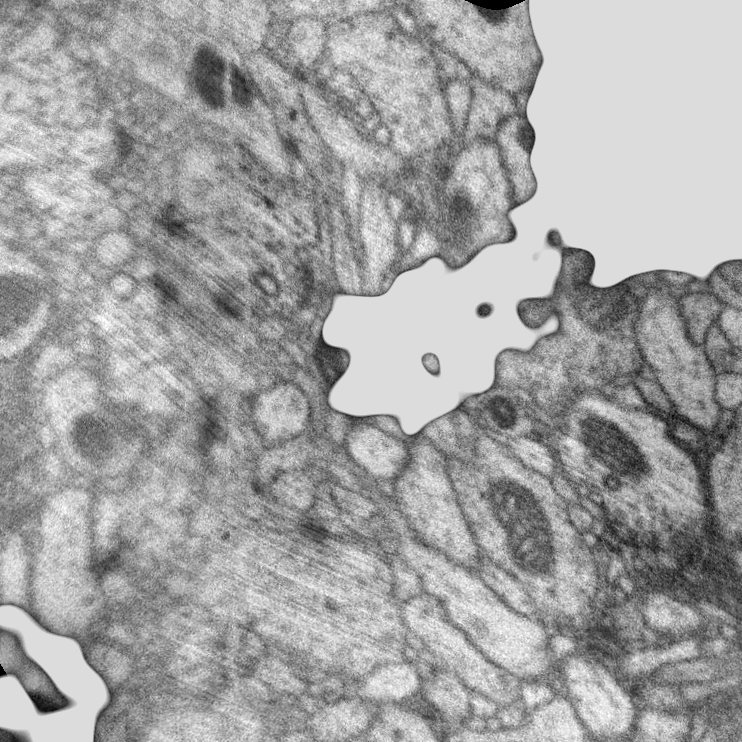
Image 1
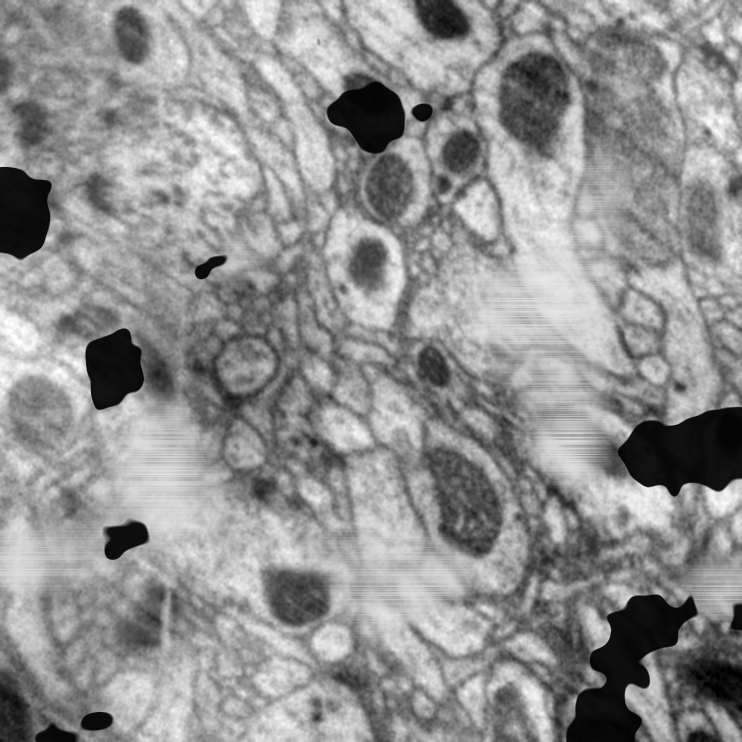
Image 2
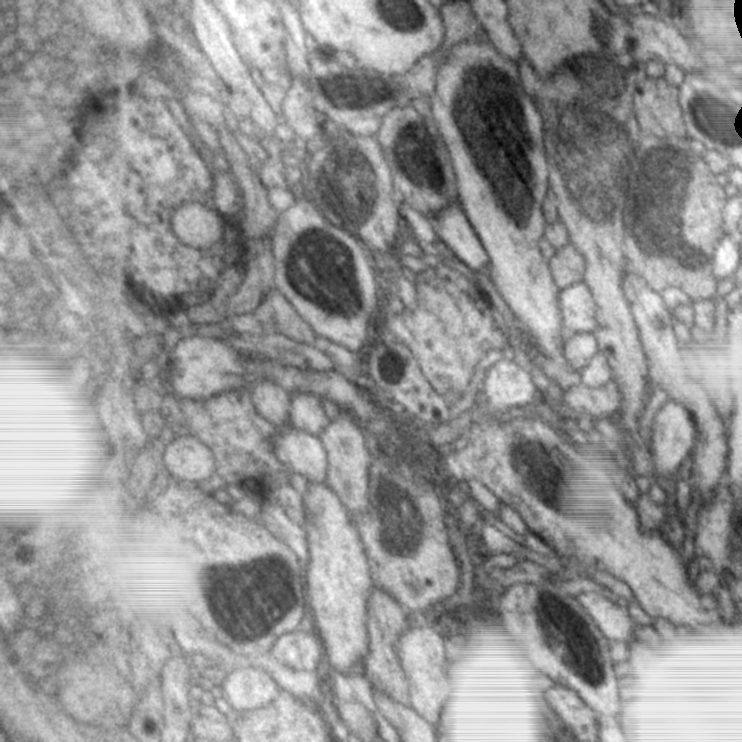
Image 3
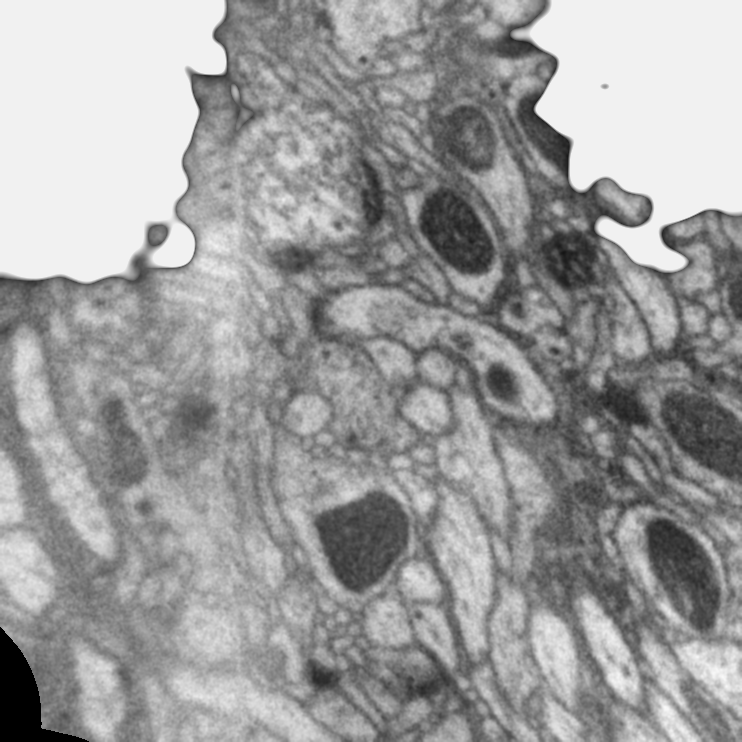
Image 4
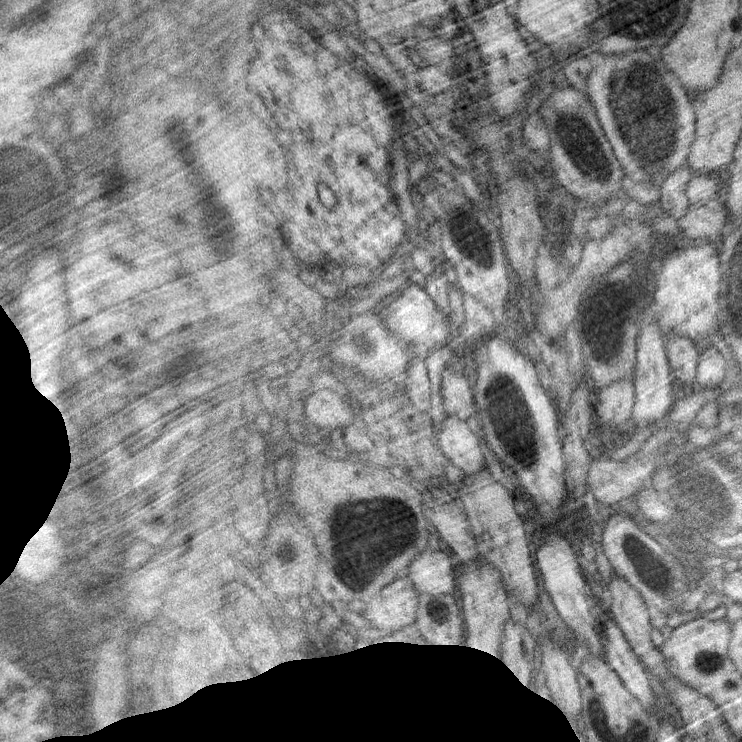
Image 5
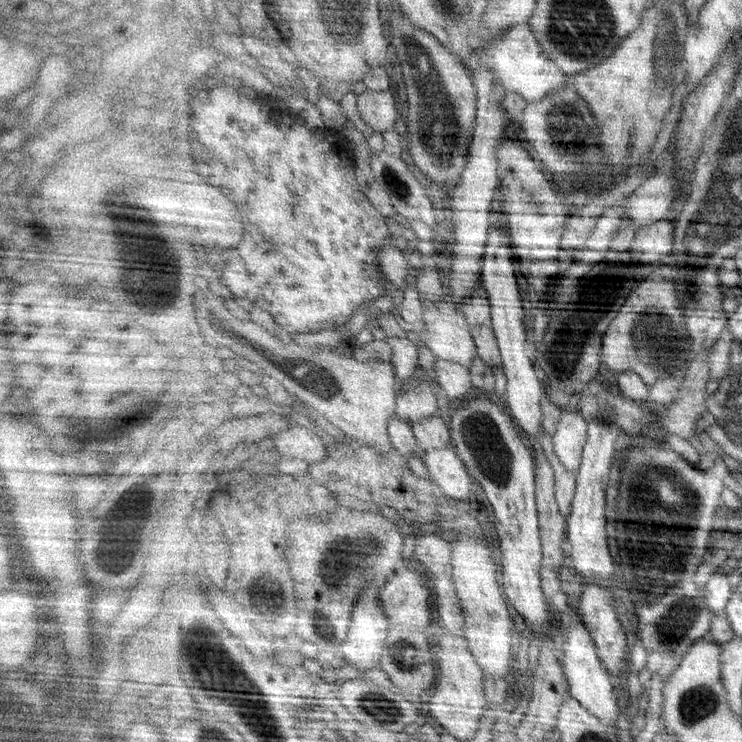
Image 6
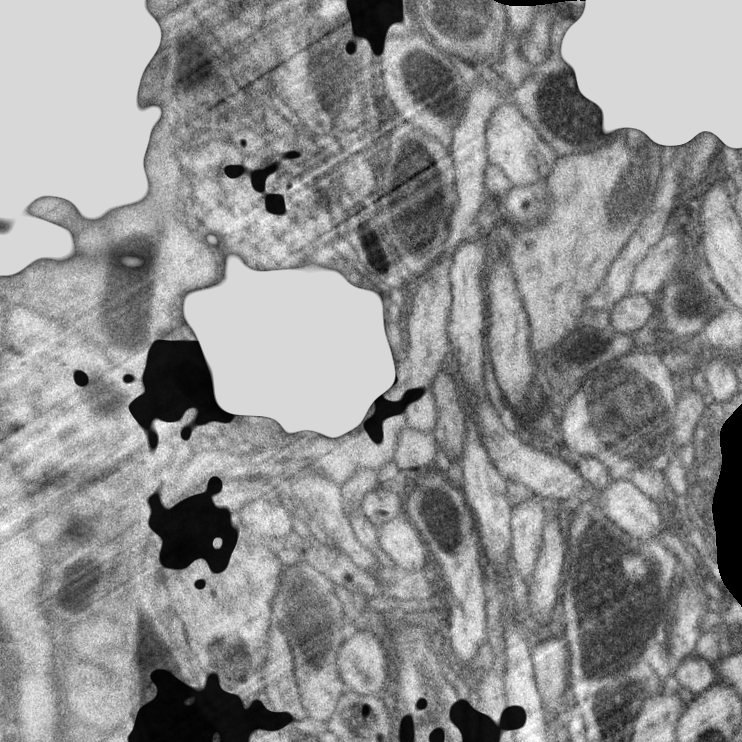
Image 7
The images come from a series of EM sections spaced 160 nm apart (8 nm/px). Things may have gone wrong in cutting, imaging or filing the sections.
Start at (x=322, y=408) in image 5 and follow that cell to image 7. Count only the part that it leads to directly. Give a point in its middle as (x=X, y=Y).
(x=266, y=518)

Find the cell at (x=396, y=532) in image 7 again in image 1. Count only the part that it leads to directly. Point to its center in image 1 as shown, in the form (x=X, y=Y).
(x=383, y=456)

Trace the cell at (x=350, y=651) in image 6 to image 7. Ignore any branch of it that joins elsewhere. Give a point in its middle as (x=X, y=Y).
(x=313, y=618)

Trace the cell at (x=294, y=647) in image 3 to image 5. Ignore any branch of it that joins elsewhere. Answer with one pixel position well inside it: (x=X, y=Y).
(x=433, y=573)

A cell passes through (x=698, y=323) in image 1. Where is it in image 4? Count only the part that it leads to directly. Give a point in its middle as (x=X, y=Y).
(x=687, y=225)

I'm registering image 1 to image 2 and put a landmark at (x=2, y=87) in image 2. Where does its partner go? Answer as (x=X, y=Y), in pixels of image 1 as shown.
(x=92, y=105)

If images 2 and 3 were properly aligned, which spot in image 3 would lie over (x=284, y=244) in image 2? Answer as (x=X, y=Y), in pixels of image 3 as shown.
(x=221, y=240)

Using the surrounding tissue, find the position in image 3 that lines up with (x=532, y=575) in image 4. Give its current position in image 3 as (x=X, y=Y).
(x=419, y=636)

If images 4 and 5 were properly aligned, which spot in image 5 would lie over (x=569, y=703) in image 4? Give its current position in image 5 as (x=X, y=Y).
(x=554, y=679)

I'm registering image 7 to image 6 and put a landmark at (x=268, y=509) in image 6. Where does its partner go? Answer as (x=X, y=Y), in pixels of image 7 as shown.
(x=220, y=578)

